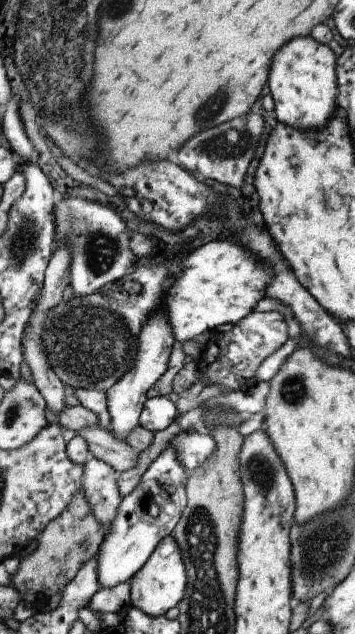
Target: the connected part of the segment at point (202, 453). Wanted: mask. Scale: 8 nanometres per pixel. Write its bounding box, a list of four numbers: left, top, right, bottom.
[170,432,216,473]

